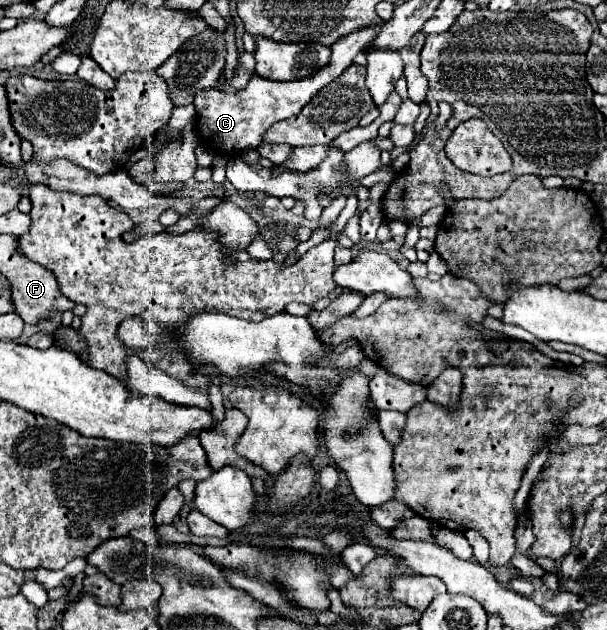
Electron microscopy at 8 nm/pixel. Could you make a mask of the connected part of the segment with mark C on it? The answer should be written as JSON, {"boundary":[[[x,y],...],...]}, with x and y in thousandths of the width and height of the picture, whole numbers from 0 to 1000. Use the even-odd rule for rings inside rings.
{"boundary":[[[616,38],[616,41],[603,41],[593,44],[586,51],[580,51],[577,57],[567,57],[560,63],[554,63],[544,79],[544,98],[527,108],[521,117],[504,121],[498,127],[478,127],[478,130],[451,130],[451,127],[438,127],[425,117],[418,117],[412,124],[412,130],[405,133],[405,140],[399,143],[359,143],[359,140],[336,140],[323,149],[320,156],[320,168],[326,178],[326,190],[333,187],[333,200],[326,200],[333,229],[346,238],[362,238],[362,241],[382,241],[382,238],[402,238],[402,235],[422,235],[428,229],[428,219],[435,216],[435,210],[461,190],[481,187],[488,184],[504,162],[537,133],[544,133],[554,121],[560,121],[570,105],[580,102],[583,89],[596,79],[606,76],[610,63],[616,63],[626,48],[629,38]]]}

